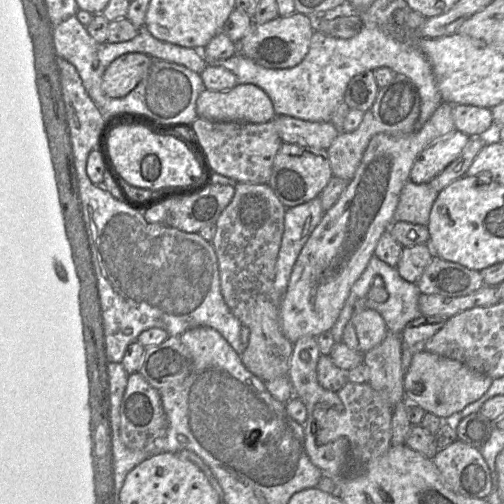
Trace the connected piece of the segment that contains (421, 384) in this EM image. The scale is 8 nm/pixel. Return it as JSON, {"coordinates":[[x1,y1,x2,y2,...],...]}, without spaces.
{"coordinates":[[423,350,412,355,409,368,404,374,404,399,447,421,453,414,480,399,489,389,492,380,458,360]]}

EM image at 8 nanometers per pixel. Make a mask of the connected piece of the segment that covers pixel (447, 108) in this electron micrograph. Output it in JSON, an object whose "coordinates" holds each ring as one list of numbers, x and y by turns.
{"coordinates":[[442,101,423,127,408,135,380,133,374,136,354,177,337,202,325,211,302,248,280,304,280,325,293,344,305,336,330,331,337,321,350,290,364,272,382,234,394,222,400,192,410,180,417,156,430,144,457,131,452,104]]}

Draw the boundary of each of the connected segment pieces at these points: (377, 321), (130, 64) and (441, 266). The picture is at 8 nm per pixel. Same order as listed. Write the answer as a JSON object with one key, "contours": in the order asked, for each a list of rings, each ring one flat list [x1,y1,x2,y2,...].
{"contours":[[[375,310,356,311,350,321,355,327,359,341,359,351,366,353,380,344,387,335,388,329,383,317]],[[138,52,126,53,116,58,106,68,102,77,101,88,105,95,110,98,122,98,129,94,146,76,154,60,159,59]],[[433,255,416,285,423,294,459,297,477,291,484,282,479,271]]]}

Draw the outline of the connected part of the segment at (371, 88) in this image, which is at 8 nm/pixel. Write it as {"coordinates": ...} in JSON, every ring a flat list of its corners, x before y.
{"coordinates":[[365,71,351,79,345,92,344,101,351,109,366,112,374,104,379,89,374,71]]}

